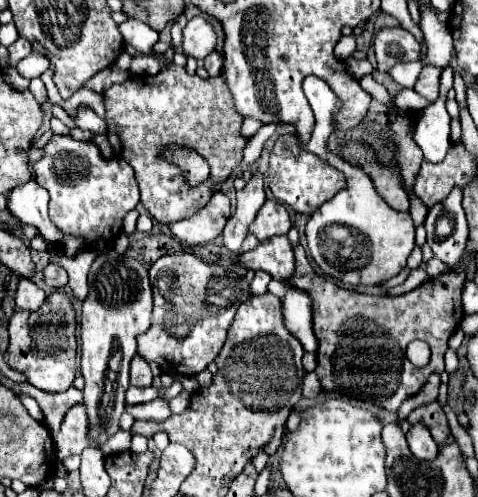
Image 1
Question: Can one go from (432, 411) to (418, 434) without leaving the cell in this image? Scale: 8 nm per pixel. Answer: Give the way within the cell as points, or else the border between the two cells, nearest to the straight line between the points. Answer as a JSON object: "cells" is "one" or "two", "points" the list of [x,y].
{"cells":"two","points":[[411,425],[417,423],[424,423],[430,429],[430,432],[432,433],[434,440],[439,444],[439,447]]}

